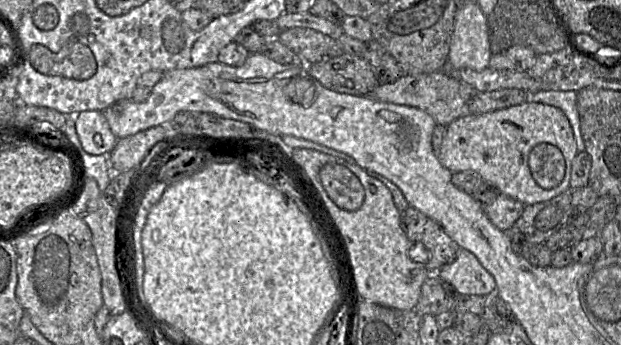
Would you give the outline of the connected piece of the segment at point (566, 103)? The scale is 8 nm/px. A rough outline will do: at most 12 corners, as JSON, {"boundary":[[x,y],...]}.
{"boundary":[[544,90],[528,100],[559,108],[573,129],[578,152],[585,151],[576,91]]}

